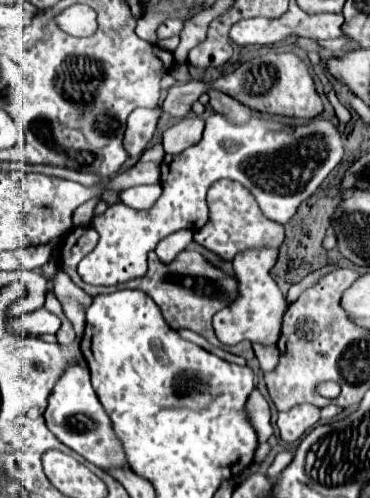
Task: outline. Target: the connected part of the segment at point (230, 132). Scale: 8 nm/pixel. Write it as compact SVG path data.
M209 115L203 139L179 155L165 155L161 163L163 193L151 209L137 211L122 202L95 217L91 227L101 235L97 247L79 263L79 275L89 285L117 285L137 279L147 271L147 253L161 239L179 231L199 231L207 223L207 189L219 179L239 181L253 193L265 217L287 223L301 201L311 197L323 179L343 159L343 141L337 127L327 119L287 127L261 117L247 125L233 125L221 115Z

